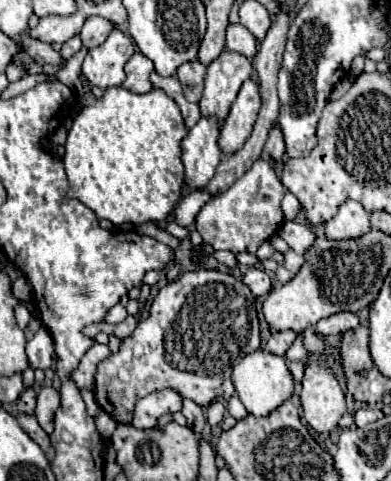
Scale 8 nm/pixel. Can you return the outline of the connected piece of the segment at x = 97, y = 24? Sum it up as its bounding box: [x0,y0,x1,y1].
[80,17,116,49]

